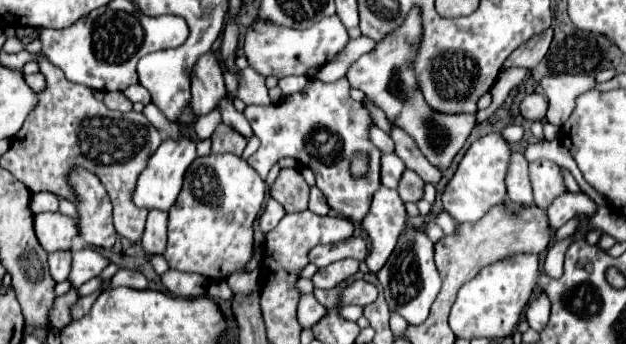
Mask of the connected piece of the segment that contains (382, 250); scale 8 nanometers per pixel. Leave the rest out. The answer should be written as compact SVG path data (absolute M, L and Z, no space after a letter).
M381 186L371 202L369 214L363 220L363 228L373 242L371 256L365 260L373 274L377 274L377 270L381 270L381 266L385 266L385 262L389 260L389 254L395 250L405 222L407 212L397 190Z

